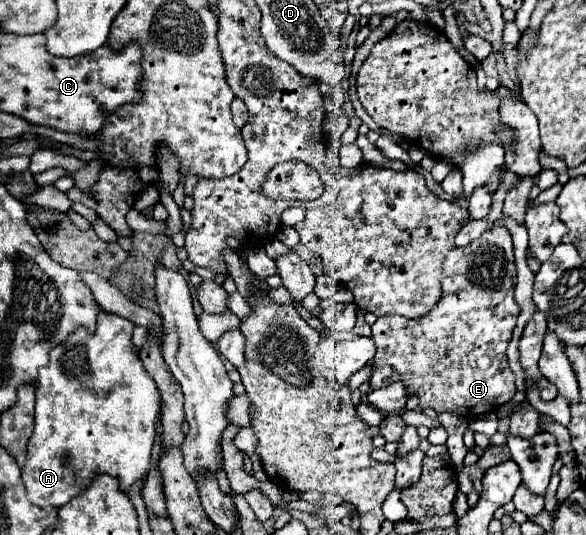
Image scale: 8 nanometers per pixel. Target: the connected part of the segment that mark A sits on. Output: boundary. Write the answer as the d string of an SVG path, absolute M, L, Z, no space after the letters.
M97 305L97 309L99 309L99 315L97 315L97 329L93 331L93 333L89 333L87 329L75 329L69 337L67 337L67 341L65 343L61 343L61 345L57 345L51 353L49 353L49 365L47 367L41 367L39 369L39 383L37 383L37 401L35 401L35 429L33 429L33 435L31 435L31 439L29 439L29 443L27 443L27 463L25 463L25 467L23 467L23 483L25 483L25 487L27 487L27 497L29 497L29 501L31 503L35 503L37 507L47 507L47 505L53 505L53 507L61 507L61 505L65 505L71 497L75 497L77 493L79 493L79 489L87 483L87 481L91 481L93 477L97 477L97 475L101 475L101 473L107 473L107 475L115 475L115 477L119 477L119 483L121 483L121 489L129 489L135 481L139 481L141 477L145 477L147 475L147 469L149 469L149 465L151 465L151 449L153 449L153 443L155 443L155 435L157 435L157 431L155 431L155 423L157 423L157 419L159 419L159 415L161 415L161 393L159 393L159 389L157 389L157 385L155 385L155 381L149 377L149 373L145 371L145 367L141 365L141 359L139 359L139 353L137 353L137 347L133 345L133 341L131 341L131 337L133 337L133 329L137 327L135 323L131 323L129 319L125 319L125 317L121 317L121 315L115 315L115 313L109 313L109 311L105 311L105 309L101 309L99 305Z

